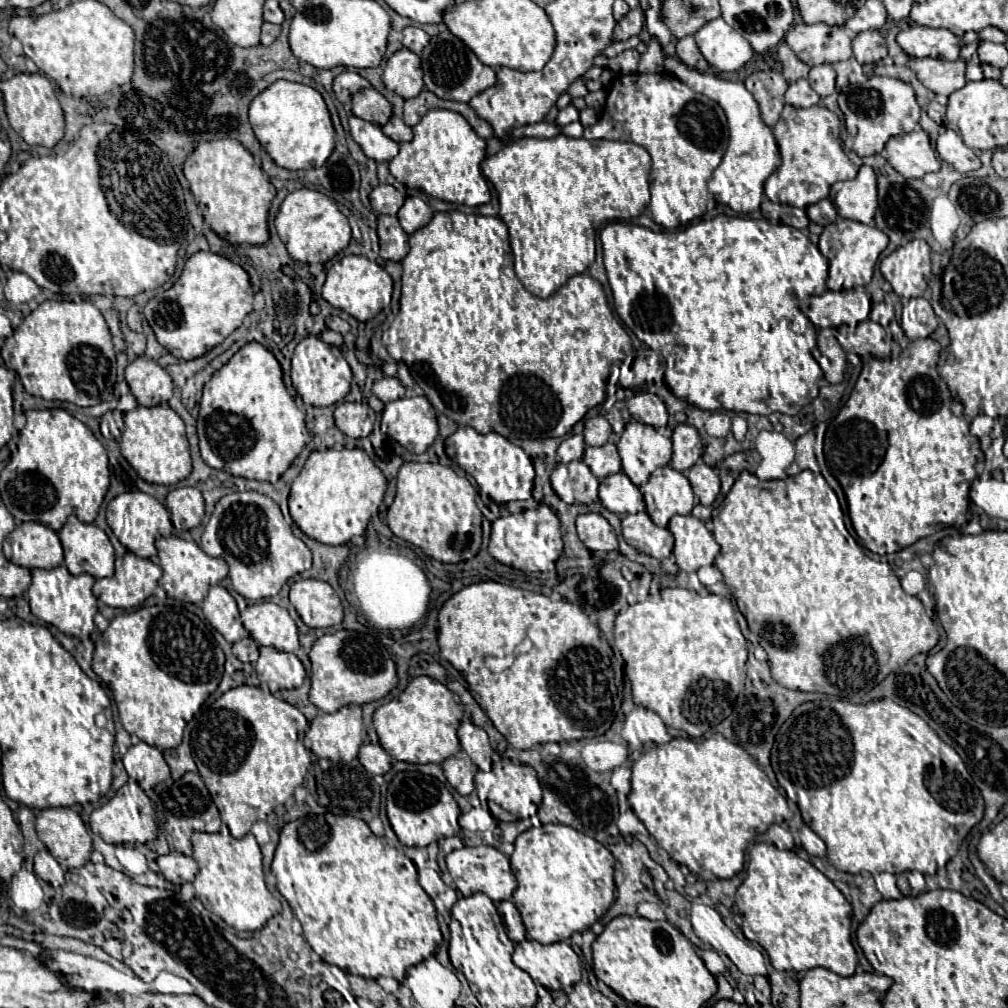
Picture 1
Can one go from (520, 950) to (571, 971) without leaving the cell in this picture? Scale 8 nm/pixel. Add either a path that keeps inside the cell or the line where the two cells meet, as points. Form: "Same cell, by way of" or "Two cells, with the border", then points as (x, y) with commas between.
Same cell, by way of (522, 960), (536, 966), (552, 965)

